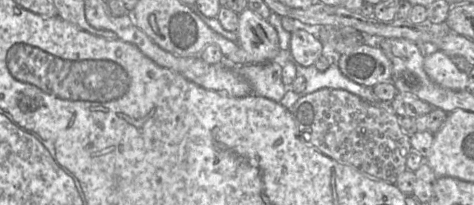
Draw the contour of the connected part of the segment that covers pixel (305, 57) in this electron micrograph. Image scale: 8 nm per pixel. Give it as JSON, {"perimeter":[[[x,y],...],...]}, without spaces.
{"perimeter":[[[300,29],[291,33],[289,53],[296,65],[308,67],[324,54],[324,46],[313,30]]]}

